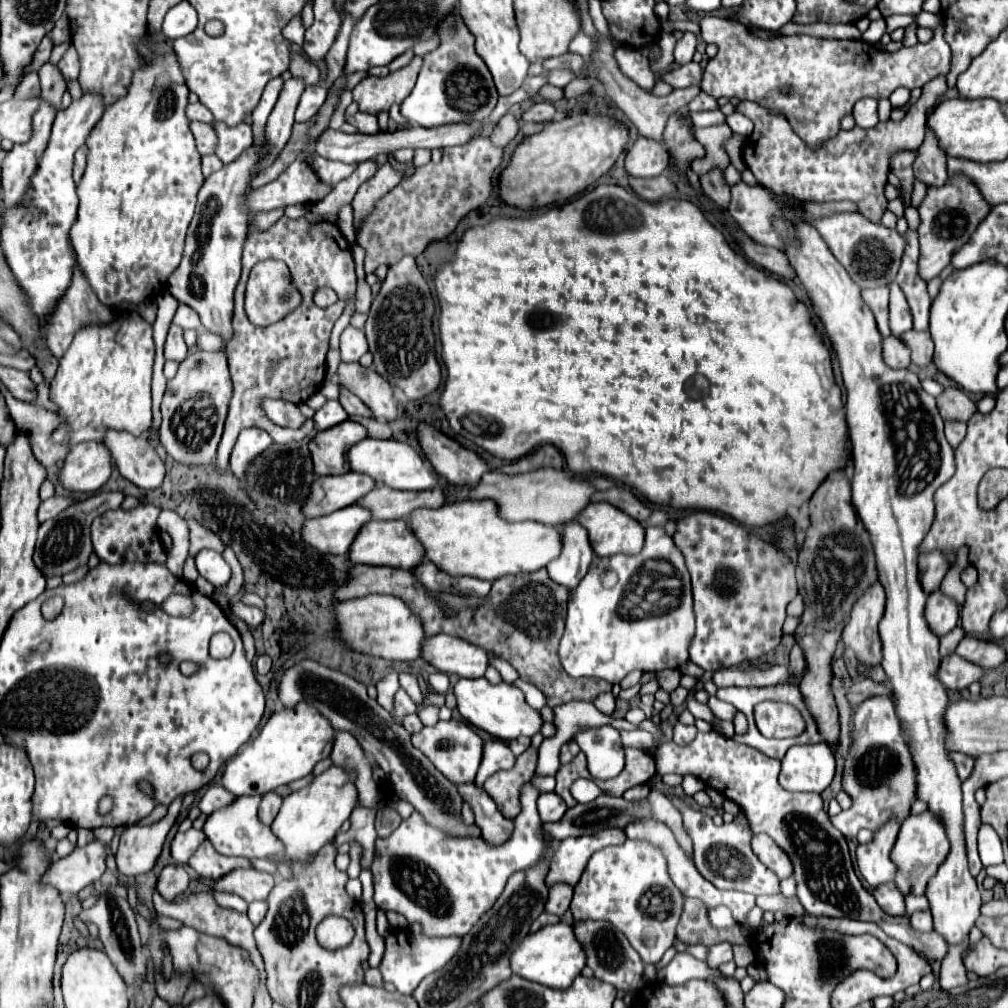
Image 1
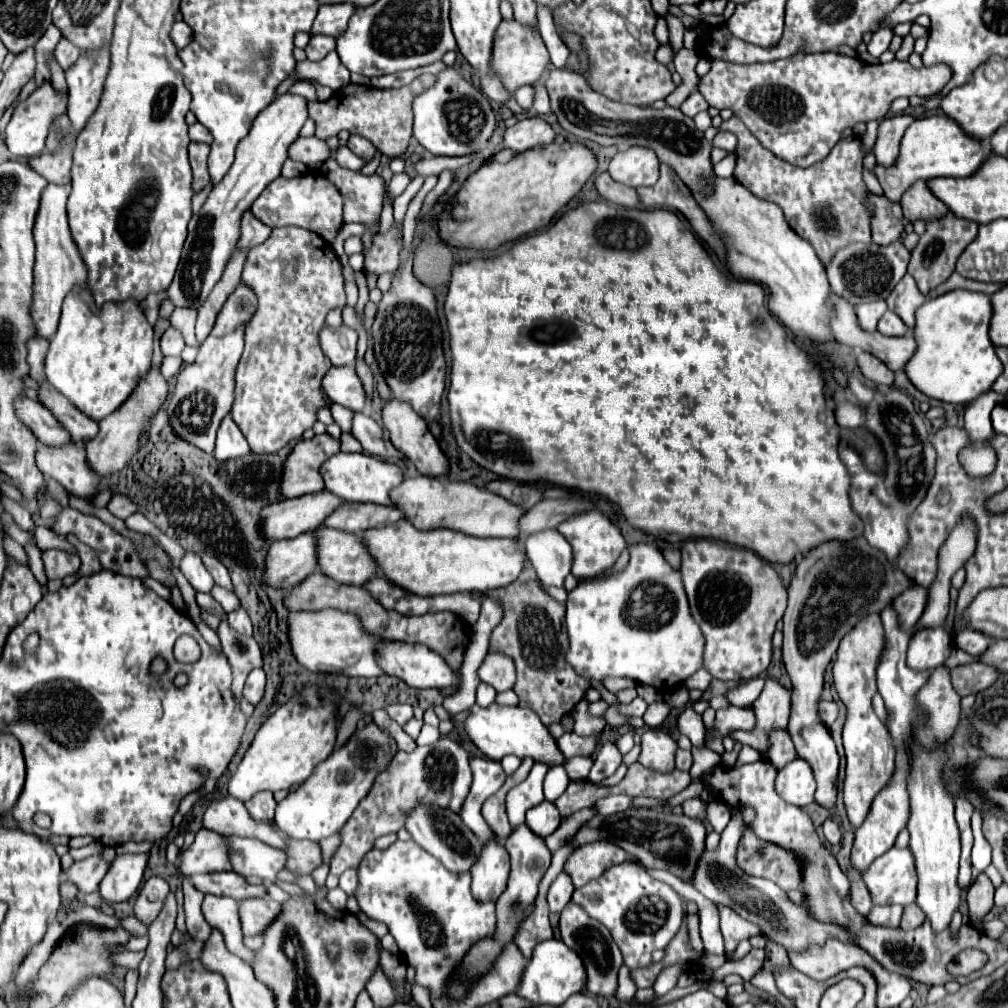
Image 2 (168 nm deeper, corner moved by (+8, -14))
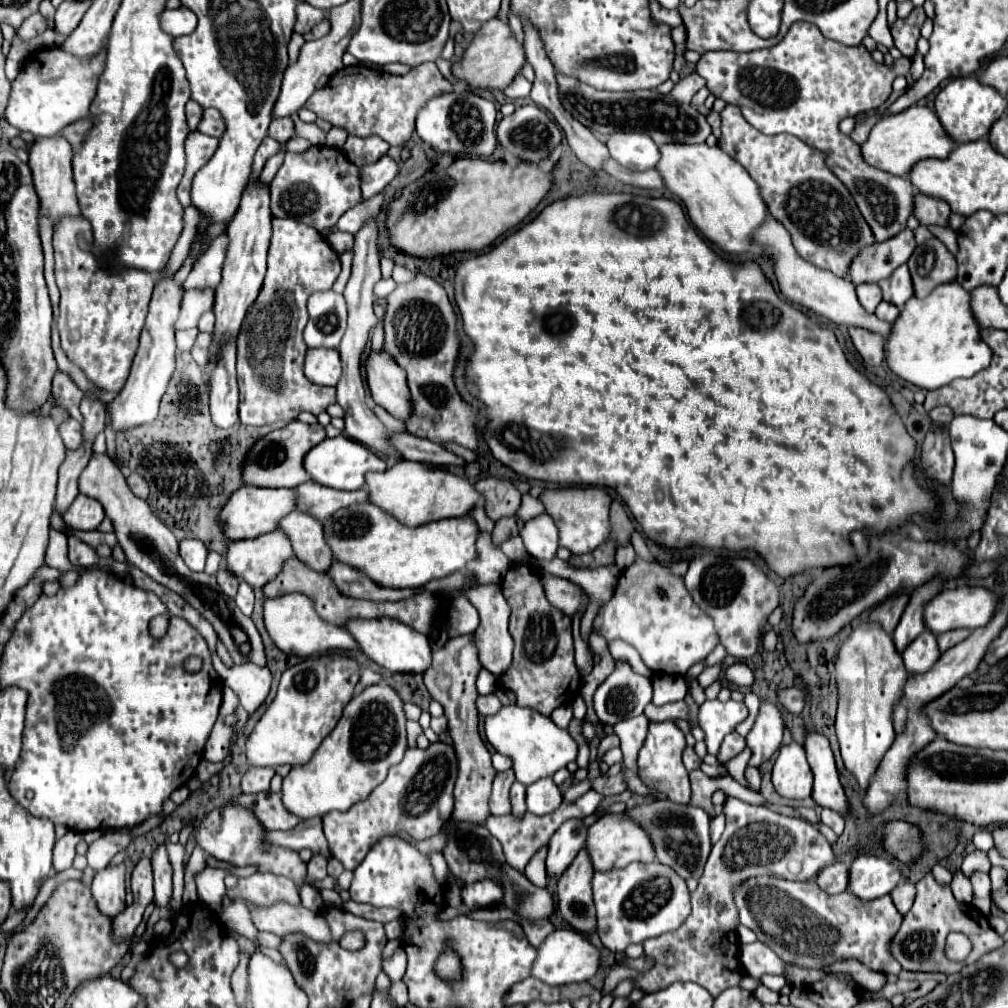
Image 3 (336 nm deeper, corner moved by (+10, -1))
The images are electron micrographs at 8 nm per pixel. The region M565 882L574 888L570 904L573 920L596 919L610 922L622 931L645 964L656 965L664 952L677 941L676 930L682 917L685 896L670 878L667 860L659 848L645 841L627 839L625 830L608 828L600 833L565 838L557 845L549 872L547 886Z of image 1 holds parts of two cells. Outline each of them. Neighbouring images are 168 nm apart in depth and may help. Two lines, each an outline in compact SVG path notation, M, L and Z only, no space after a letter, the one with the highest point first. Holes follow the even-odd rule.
M608 828L600 830L597 834L561 840L550 862L546 877L547 886L551 887L560 882L575 886L595 852L606 847L619 846L626 840L625 830L617 828Z
M627 839L619 846L595 852L573 888L570 904L573 920L610 922L626 935L644 965L656 965L664 952L675 945L686 898L672 882L665 856L652 844Z

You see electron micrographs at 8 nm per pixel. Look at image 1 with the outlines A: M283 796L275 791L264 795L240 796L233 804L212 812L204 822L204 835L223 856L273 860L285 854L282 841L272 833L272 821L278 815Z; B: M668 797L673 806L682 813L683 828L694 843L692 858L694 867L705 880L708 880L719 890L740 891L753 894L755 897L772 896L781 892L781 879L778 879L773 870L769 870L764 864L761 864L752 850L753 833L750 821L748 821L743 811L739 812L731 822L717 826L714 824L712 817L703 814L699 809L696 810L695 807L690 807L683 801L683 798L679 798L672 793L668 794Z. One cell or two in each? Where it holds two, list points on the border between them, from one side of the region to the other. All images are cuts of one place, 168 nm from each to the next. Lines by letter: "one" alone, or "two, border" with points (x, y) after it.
A: two, border (261, 795), (256, 811), (257, 817), (263, 823), (270, 826)
B: one

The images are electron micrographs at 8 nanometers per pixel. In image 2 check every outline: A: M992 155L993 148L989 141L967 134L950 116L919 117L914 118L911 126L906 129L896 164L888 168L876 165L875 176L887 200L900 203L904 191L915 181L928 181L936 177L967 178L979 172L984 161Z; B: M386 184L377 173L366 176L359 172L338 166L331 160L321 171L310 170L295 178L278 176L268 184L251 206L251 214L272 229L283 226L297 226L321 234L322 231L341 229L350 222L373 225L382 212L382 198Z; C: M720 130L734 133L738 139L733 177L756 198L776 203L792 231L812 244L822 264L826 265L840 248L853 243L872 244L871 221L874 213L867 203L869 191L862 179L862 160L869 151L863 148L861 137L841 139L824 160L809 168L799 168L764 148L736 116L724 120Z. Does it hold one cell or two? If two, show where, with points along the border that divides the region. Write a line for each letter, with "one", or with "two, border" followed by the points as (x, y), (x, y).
A: one
B: two, border (321, 170), (342, 197), (342, 225)
C: one

